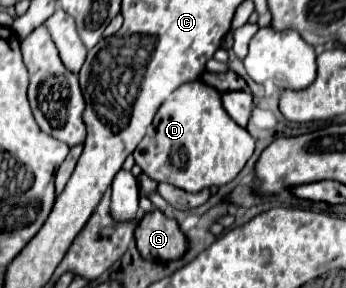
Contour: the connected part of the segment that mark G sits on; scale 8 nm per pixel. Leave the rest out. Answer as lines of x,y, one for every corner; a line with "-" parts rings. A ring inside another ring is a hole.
158,210
140,220
140,226
136,228
136,244
142,258
154,262
172,262
188,252
188,238
178,222
166,218

